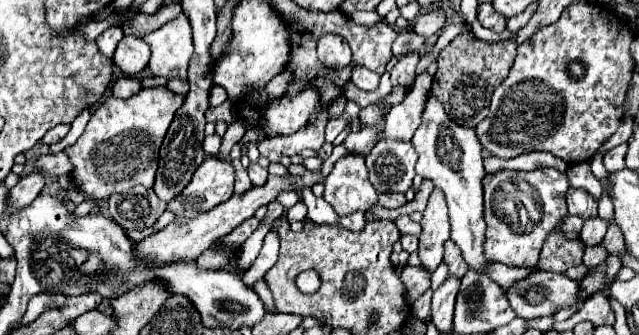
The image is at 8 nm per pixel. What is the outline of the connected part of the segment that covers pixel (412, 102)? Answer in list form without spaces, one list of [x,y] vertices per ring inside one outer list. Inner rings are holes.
[[[428,72],[416,76],[416,82],[406,98],[388,112],[384,122],[384,138],[408,142],[414,136],[420,126],[420,112],[424,110],[424,92],[428,92],[430,84],[432,76]]]

